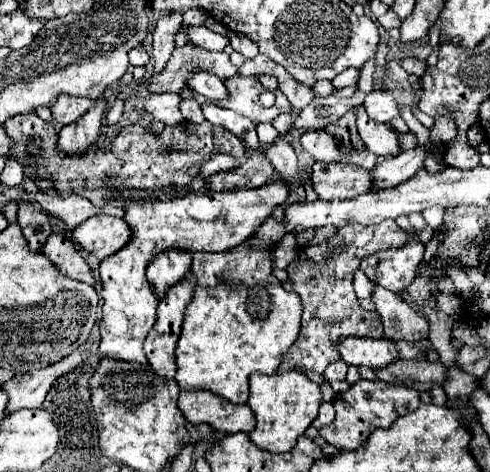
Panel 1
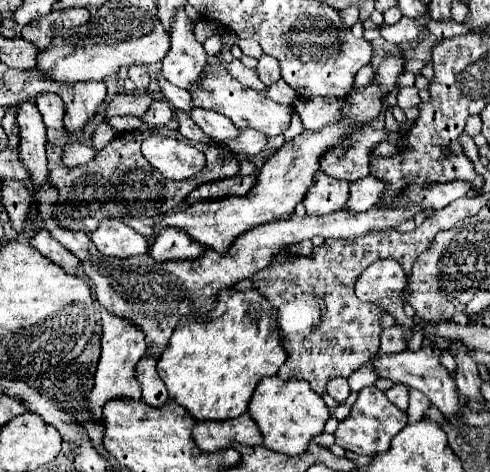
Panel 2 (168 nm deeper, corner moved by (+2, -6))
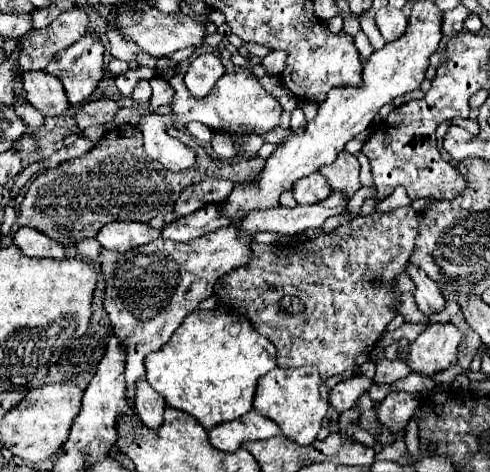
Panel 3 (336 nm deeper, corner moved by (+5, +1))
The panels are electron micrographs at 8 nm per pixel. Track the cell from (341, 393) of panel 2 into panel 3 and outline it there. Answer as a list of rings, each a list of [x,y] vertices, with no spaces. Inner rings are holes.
[[[356,375],[352,379],[344,379],[344,381],[336,383],[336,387],[330,391],[330,403],[336,407],[338,413],[344,413],[352,405],[356,405],[360,395],[364,391],[368,391],[370,385],[372,385],[372,381],[368,377],[364,377],[364,375]]]

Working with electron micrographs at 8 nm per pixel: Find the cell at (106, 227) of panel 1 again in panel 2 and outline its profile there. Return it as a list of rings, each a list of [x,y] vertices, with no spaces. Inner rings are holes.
[[[103,220],[101,226],[91,234],[91,240],[97,246],[97,250],[105,256],[129,258],[145,254],[149,250],[149,240],[137,234],[121,220]]]

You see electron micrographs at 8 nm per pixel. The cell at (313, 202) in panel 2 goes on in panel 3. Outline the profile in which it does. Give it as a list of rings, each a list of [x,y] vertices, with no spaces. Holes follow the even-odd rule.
[[[312,173],[312,177],[304,177],[302,181],[296,181],[296,189],[294,189],[296,201],[300,205],[314,205],[324,197],[328,197],[330,193],[332,187],[326,181],[326,177],[320,173]]]

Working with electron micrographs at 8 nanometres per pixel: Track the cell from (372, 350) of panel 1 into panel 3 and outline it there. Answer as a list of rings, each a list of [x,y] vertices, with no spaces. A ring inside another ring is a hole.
[[[430,323],[426,331],[408,345],[404,363],[422,377],[434,377],[456,363],[460,341],[462,333],[452,323]]]

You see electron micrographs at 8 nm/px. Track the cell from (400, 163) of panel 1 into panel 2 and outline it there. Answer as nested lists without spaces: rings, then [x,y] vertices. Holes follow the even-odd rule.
[[[367,176],[363,180],[355,180],[351,184],[351,194],[347,200],[347,212],[363,212],[367,208],[373,208],[381,200],[381,192],[385,190],[385,182]]]

